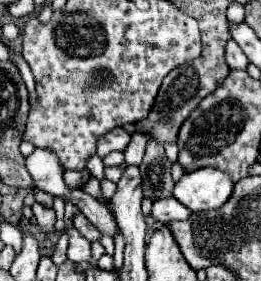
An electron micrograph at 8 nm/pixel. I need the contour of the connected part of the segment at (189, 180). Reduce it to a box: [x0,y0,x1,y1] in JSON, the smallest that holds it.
[173,167,233,211]

